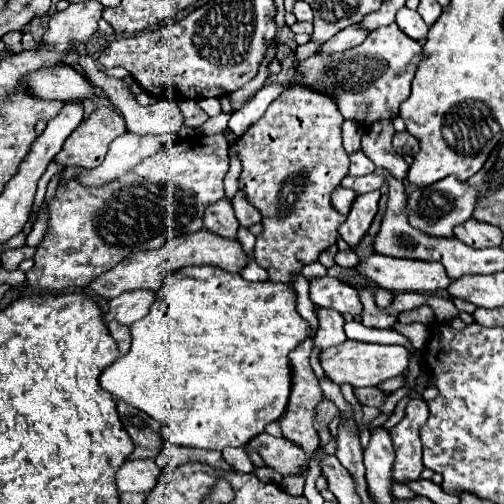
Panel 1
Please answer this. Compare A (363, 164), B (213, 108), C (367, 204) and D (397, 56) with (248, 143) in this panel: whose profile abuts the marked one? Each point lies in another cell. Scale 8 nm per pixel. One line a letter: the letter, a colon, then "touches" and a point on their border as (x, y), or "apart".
A: touches (349, 164)
B: apart
C: touches (340, 225)
D: touches (326, 94)

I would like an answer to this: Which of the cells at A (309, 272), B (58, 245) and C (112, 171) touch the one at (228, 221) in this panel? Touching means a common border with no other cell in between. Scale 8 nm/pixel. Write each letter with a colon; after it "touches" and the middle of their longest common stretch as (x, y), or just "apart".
A: apart
B: touches (207, 207)
C: apart

